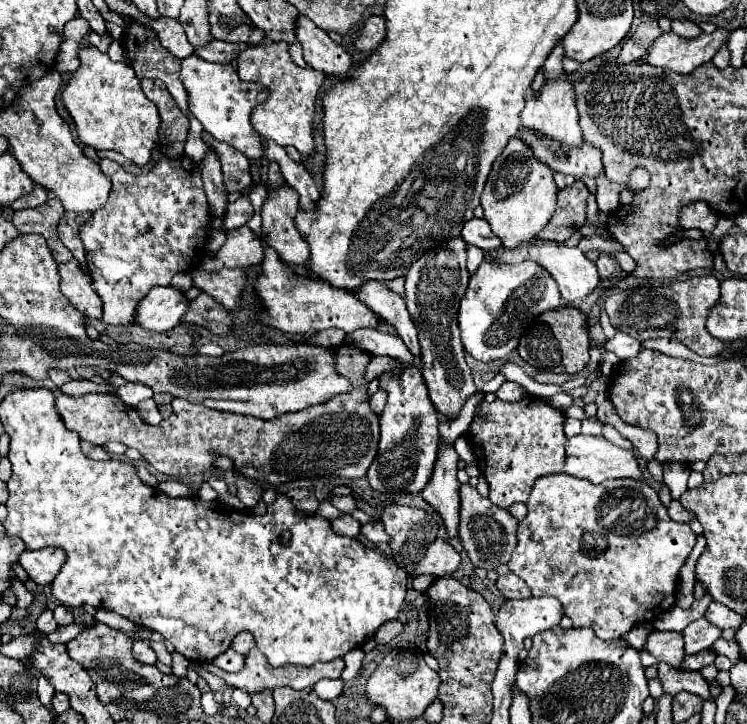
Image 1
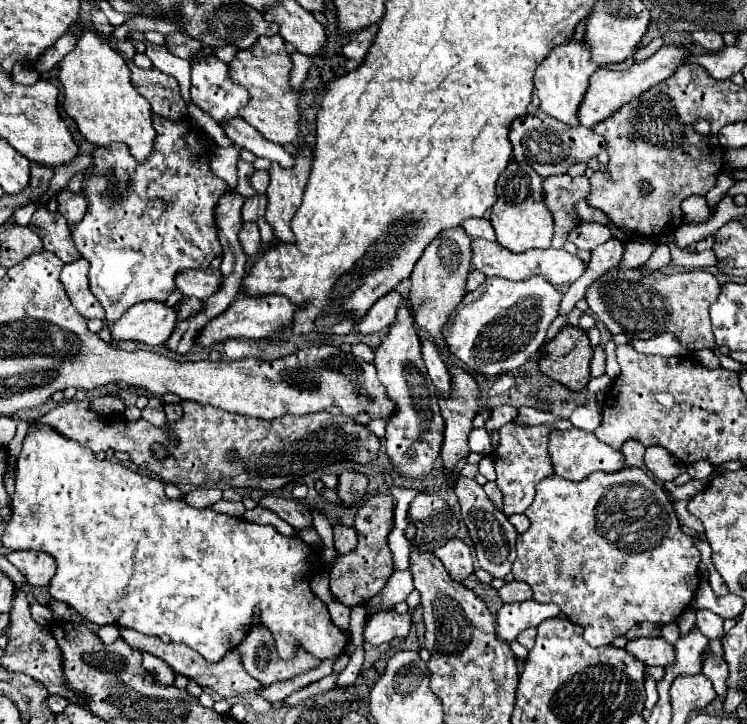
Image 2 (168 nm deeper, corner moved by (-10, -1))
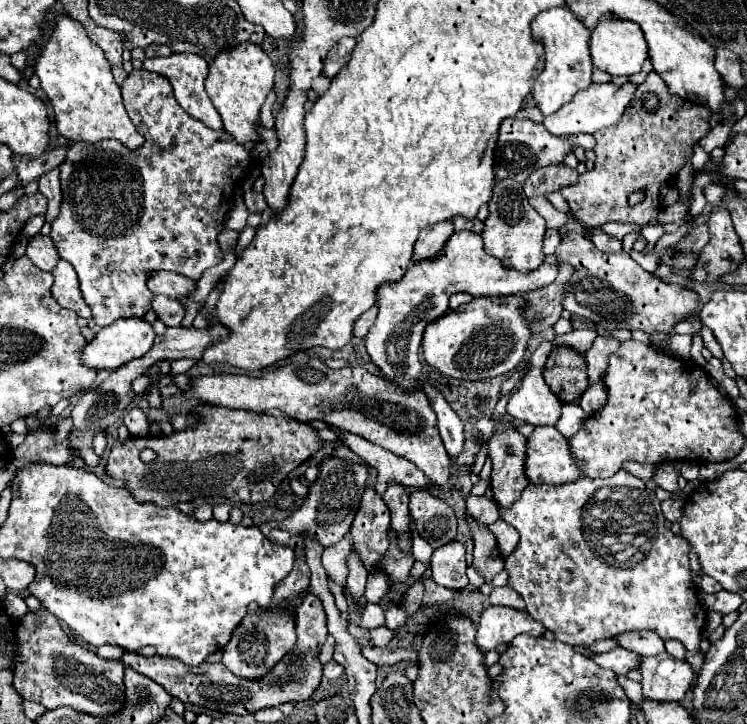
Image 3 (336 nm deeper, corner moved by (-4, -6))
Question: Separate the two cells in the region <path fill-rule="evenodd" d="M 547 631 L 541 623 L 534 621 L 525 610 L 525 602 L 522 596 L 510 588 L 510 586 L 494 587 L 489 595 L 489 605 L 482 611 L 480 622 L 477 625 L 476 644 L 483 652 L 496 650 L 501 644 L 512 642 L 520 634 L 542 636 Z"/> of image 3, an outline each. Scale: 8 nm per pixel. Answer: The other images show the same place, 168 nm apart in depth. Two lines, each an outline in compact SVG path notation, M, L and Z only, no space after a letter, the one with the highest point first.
M510 586L494 587L489 595L489 605L509 606L516 610L525 609L525 602L522 596L510 588Z
M488 605L477 625L476 644L481 651L489 652L512 642L520 634L539 637L546 631L547 628L534 621L525 609Z

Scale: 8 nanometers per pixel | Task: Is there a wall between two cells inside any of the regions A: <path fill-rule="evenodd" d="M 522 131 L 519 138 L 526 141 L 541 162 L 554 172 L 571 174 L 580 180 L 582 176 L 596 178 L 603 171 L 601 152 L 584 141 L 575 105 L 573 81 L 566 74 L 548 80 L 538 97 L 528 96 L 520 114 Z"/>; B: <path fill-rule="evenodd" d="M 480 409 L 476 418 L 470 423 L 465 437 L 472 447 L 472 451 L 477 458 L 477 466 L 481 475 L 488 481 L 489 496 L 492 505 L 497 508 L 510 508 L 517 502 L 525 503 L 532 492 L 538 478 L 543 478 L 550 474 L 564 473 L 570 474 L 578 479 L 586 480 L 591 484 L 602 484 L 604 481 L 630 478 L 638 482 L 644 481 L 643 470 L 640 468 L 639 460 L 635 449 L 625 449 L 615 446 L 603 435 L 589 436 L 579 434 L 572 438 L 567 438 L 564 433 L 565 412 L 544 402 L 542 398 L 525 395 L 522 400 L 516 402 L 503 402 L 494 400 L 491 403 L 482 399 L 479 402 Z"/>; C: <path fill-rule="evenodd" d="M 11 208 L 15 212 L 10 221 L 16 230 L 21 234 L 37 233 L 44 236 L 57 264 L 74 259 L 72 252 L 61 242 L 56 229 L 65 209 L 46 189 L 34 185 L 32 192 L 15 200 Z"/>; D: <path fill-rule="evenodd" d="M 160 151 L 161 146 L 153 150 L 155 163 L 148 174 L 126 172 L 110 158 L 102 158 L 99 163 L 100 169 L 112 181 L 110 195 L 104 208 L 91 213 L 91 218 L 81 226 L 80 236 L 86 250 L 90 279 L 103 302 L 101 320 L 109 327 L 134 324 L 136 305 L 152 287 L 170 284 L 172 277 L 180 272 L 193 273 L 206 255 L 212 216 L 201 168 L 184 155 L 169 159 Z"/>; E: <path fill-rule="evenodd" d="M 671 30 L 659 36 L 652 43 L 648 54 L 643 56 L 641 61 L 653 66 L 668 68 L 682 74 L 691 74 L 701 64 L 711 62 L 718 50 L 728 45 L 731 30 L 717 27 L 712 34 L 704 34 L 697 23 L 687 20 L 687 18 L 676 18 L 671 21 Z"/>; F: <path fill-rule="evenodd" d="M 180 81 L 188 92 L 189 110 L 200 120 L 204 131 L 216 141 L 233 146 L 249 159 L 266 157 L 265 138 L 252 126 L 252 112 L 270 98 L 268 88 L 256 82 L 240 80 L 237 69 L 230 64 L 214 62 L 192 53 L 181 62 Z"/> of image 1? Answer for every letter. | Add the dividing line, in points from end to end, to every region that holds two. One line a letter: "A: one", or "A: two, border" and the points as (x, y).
A: two, border (522, 129), (574, 148), (585, 141)
B: two, border (567, 438), (564, 443), (565, 461), (563, 470)
C: two, border (50, 196), (38, 206), (17, 209), (15, 211)
D: one
E: two, border (670, 31), (689, 38), (696, 37), (702, 33)
F: one

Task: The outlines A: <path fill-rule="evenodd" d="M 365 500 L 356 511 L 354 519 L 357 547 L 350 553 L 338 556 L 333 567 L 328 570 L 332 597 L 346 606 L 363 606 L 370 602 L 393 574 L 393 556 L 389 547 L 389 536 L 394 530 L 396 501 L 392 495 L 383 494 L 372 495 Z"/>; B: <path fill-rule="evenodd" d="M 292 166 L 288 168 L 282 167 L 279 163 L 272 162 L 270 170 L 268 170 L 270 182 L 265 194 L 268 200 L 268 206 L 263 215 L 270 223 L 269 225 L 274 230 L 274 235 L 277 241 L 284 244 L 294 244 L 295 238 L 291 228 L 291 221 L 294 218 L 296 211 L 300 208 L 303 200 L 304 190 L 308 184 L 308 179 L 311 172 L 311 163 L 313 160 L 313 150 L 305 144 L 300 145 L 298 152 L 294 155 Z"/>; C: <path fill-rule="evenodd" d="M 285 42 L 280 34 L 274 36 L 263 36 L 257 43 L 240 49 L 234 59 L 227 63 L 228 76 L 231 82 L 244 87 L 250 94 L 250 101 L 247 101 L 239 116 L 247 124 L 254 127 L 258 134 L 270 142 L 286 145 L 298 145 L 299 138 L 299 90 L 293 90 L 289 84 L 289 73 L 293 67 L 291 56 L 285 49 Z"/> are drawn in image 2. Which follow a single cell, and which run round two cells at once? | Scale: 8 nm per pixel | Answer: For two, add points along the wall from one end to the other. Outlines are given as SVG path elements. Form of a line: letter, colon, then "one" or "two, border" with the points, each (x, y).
A: one
B: one
C: one

